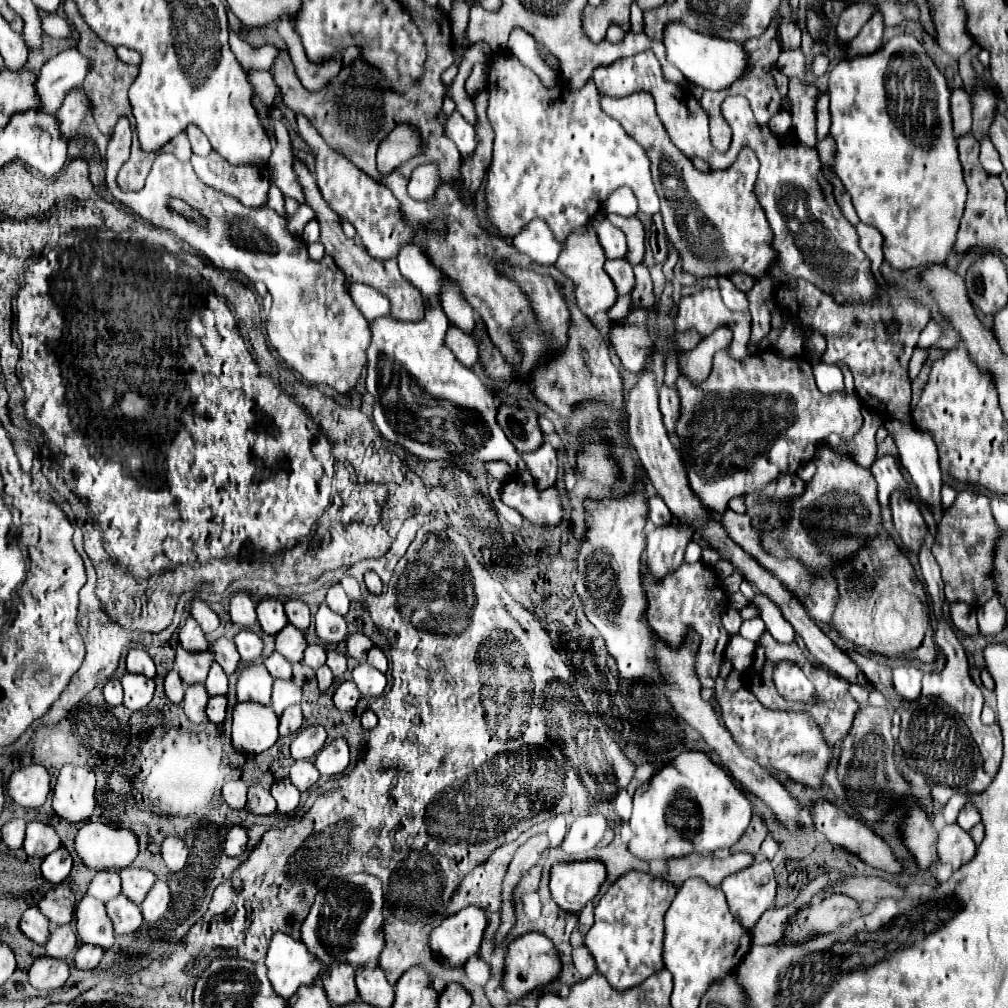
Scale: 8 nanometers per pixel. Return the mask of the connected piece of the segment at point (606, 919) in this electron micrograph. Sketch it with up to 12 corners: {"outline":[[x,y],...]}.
{"outline":[[628,872],[584,944],[614,990],[664,968],[676,890]]}

